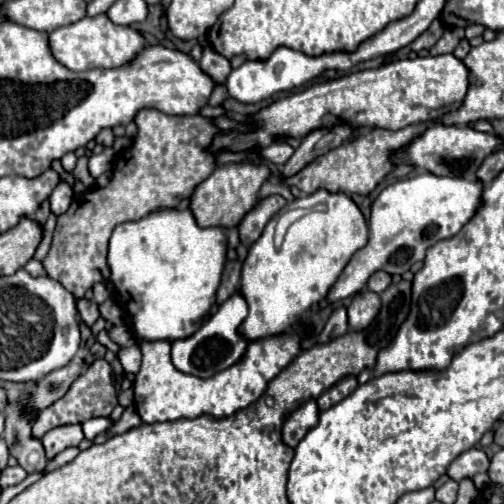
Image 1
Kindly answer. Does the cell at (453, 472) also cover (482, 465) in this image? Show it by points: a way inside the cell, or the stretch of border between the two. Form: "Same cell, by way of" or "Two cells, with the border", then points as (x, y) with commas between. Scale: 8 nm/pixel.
Same cell, by way of (467, 469)

